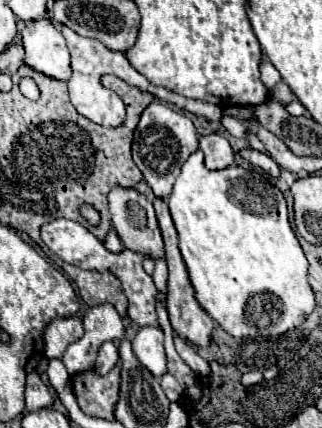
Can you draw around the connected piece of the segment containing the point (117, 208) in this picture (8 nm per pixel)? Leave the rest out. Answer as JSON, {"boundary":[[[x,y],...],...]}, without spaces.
{"boundary":[[[116,186],[110,190],[108,194],[108,202],[110,202],[110,214],[112,214],[112,224],[122,240],[122,244],[134,252],[142,252],[148,254],[152,258],[160,258],[164,256],[164,244],[162,244],[162,234],[160,234],[160,226],[154,214],[154,206],[150,204],[148,196],[140,194],[136,188],[124,188],[124,186]]]}

